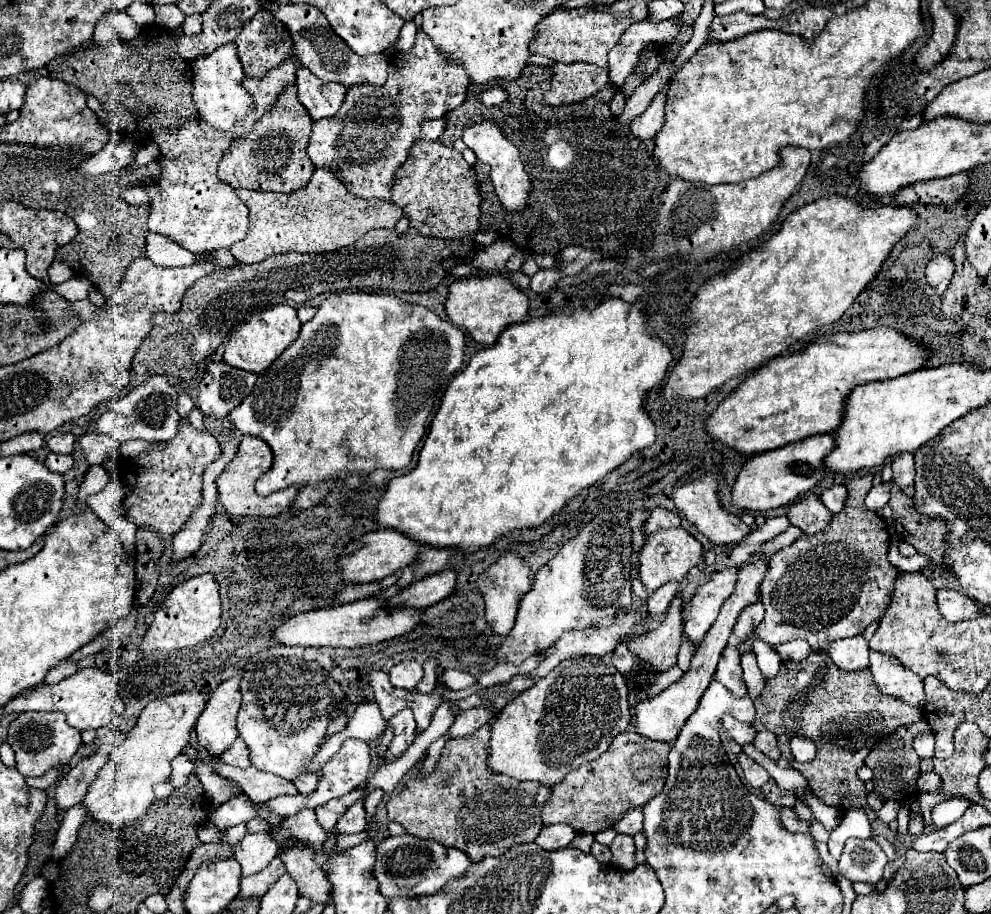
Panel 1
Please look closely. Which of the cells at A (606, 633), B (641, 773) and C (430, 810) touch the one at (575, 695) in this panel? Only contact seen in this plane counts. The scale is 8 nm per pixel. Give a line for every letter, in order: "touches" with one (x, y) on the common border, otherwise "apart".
A: touches (571, 658)
B: touches (591, 760)
C: touches (505, 774)

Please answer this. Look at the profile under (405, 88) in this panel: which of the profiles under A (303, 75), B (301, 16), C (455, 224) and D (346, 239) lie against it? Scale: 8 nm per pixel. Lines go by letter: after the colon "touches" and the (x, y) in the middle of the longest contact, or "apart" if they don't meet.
A: touches (336, 111)
B: touches (372, 83)
C: touches (398, 170)
D: touches (347, 188)

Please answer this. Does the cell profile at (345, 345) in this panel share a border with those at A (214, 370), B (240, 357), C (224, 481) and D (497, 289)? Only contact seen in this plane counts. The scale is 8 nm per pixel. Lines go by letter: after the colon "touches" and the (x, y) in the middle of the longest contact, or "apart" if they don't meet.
A: touches (245, 398)
B: touches (284, 351)
C: touches (269, 470)
D: touches (457, 325)

